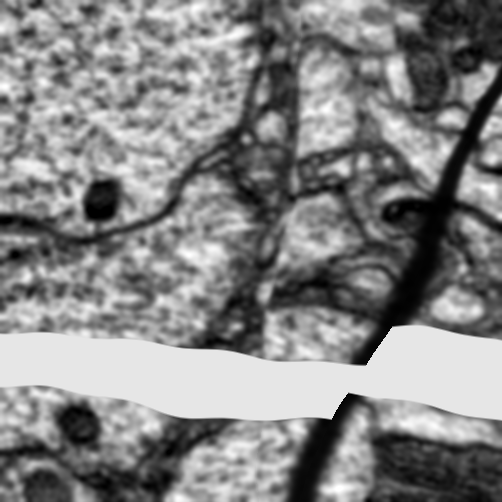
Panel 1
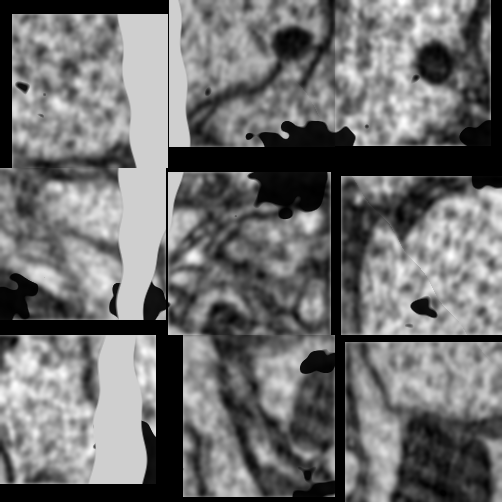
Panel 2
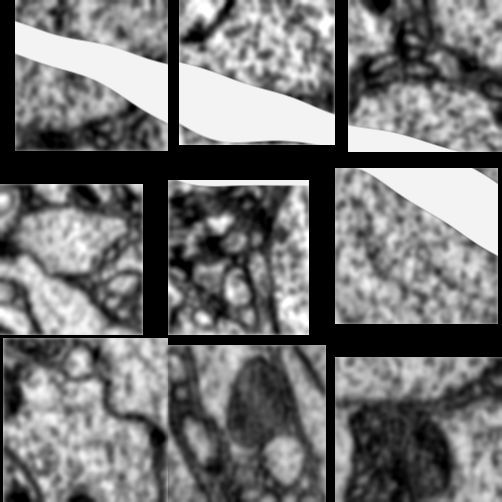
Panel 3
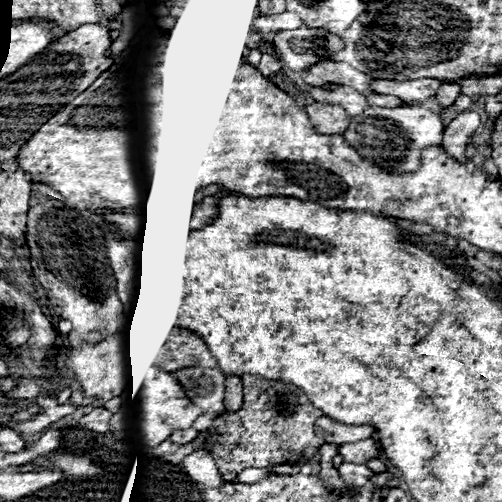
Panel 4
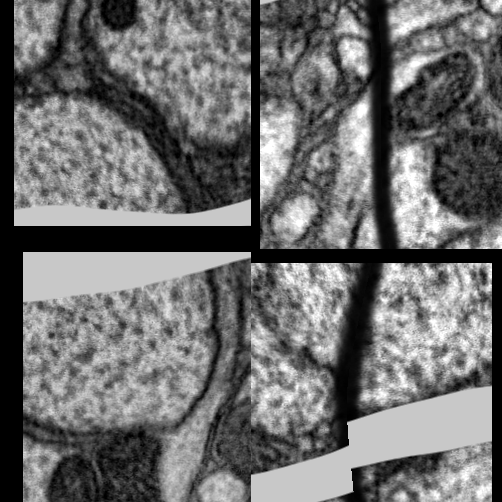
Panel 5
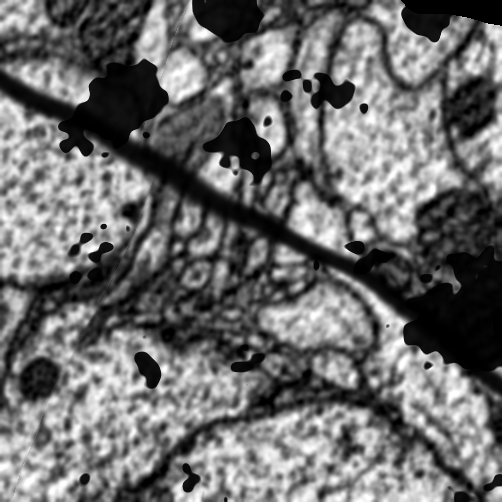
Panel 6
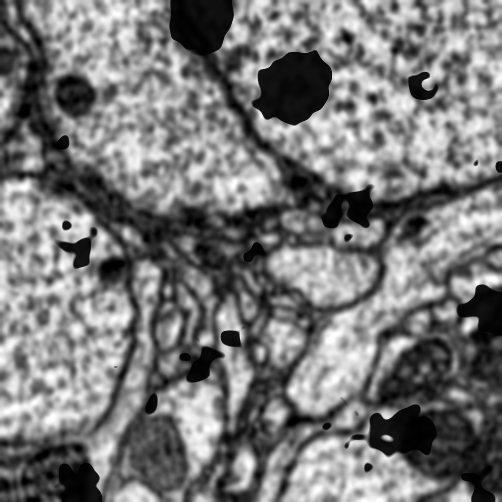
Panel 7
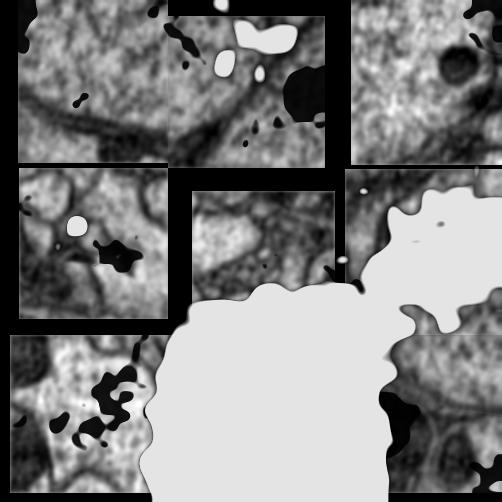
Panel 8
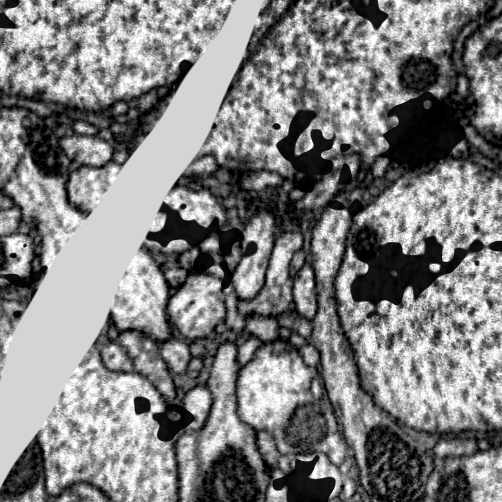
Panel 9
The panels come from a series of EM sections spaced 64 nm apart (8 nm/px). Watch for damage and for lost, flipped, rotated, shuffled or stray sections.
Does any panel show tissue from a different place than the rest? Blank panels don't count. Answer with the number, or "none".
4

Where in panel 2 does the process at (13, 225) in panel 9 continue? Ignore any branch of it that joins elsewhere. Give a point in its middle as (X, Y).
(35, 249)

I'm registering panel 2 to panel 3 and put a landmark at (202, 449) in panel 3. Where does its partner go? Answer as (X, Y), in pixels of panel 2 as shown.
(261, 451)

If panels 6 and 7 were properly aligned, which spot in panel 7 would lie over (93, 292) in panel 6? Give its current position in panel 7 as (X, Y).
(98, 191)

